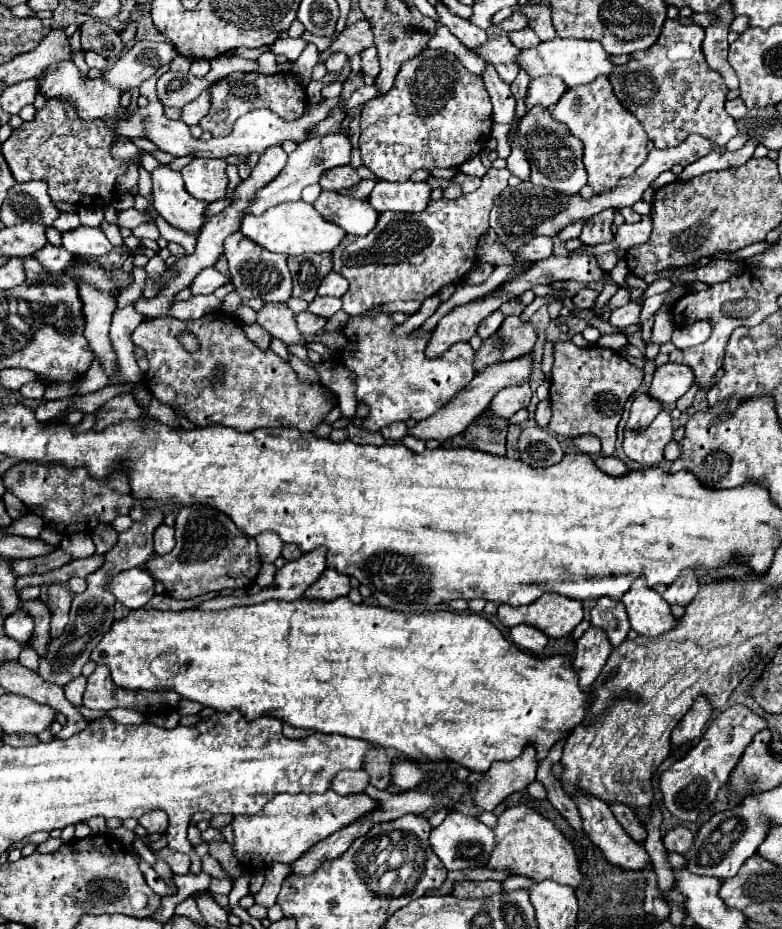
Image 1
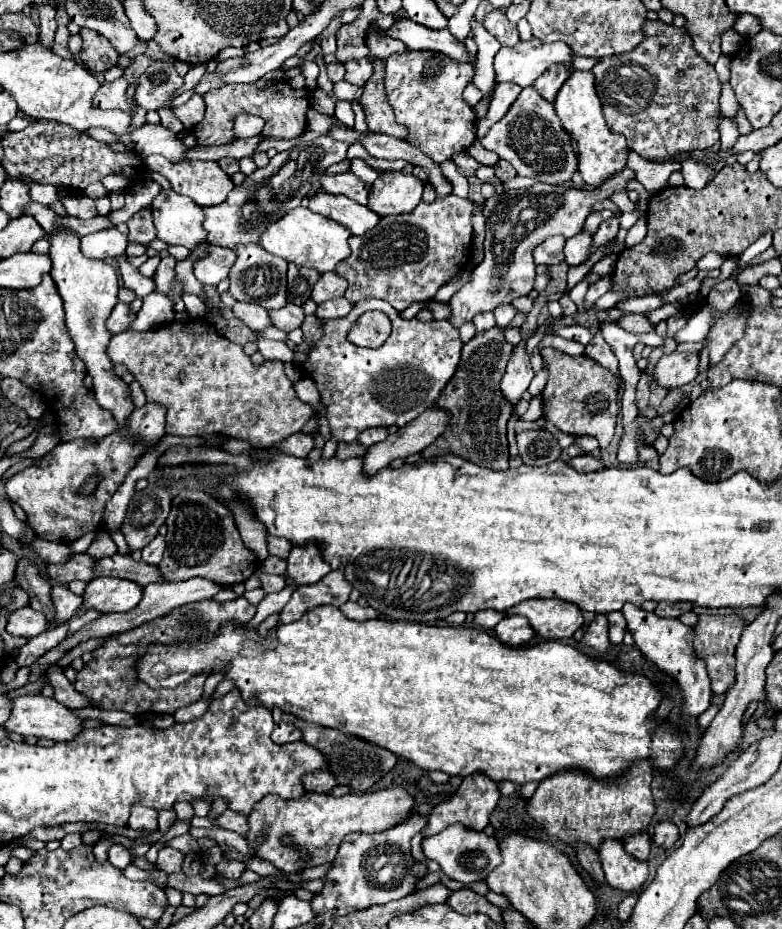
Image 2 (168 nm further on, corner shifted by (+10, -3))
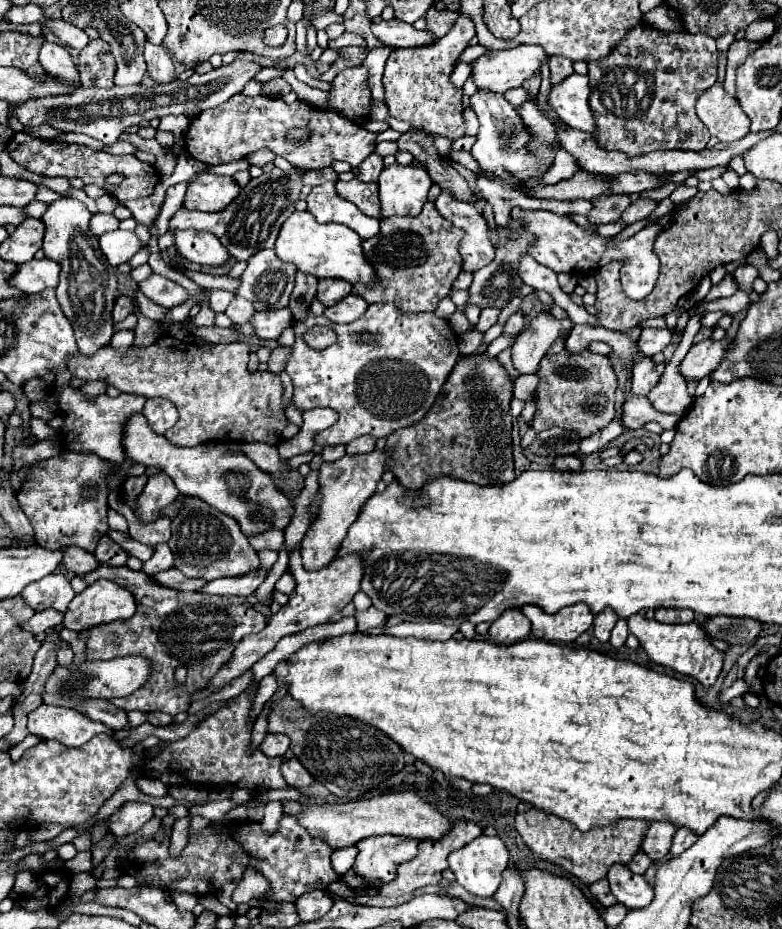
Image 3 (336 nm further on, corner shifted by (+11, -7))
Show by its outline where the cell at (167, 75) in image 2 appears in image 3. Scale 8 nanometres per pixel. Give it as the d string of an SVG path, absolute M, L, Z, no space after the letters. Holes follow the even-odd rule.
M150 41L144 47L144 59L148 63L148 75L156 83L170 83L174 77L174 63L168 51L162 45L152 45Z

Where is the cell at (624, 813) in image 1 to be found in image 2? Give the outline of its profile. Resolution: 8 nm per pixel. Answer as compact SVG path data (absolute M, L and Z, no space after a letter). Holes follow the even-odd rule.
M639 833L639 835L631 835L627 839L623 839L623 847L627 853L631 853L633 857L645 861L649 857L649 835L647 833Z

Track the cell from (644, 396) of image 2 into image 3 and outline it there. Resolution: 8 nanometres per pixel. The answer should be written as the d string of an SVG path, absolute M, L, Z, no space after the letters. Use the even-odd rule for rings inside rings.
M650 357L640 359L634 365L634 375L632 375L632 391L634 395L648 395L650 389L658 383L660 375L656 371L656 363Z

